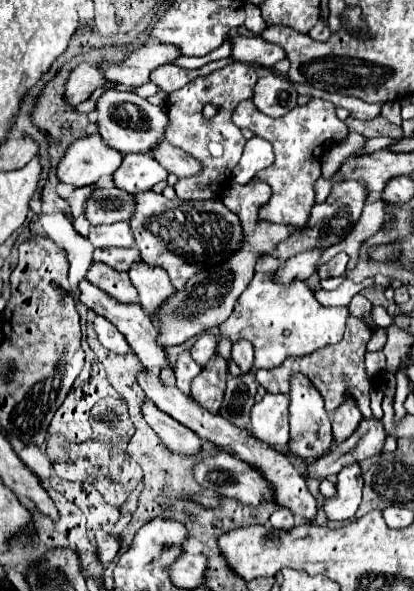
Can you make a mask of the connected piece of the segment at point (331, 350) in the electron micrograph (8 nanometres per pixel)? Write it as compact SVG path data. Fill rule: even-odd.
M349 315L343 341L339 341L337 345L327 345L325 349L319 349L319 351L315 351L313 355L307 355L307 357L287 359L283 365L279 365L275 369L257 369L255 371L257 383L267 393L289 395L289 381L291 381L293 373L305 373L305 377L309 377L309 381L315 385L315 389L323 395L325 411L333 413L347 397L353 397L363 419L371 419L373 415L371 415L371 407L369 407L369 391L373 389L375 381L373 381L373 377L367 375L365 365L363 365L363 357L365 357L367 343L369 343L371 335L373 335L373 329L363 319Z

